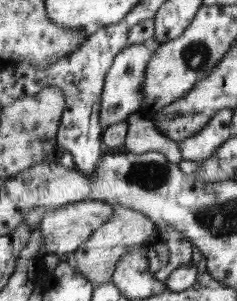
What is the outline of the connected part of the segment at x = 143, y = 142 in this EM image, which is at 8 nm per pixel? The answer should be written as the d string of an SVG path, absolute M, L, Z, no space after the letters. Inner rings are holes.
M136 112L127 118L128 131L124 146L129 153L145 154L145 152L163 153L172 163L182 159L178 141L163 136L154 126L154 121Z

